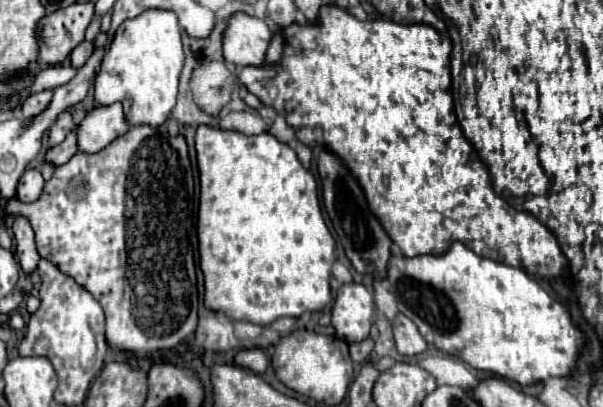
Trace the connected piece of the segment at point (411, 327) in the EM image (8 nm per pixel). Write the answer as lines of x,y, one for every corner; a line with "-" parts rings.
397,314
393,318
393,338
395,338
395,346
399,354
421,354
427,348
427,342
423,340
421,332
417,330
417,326
403,314

